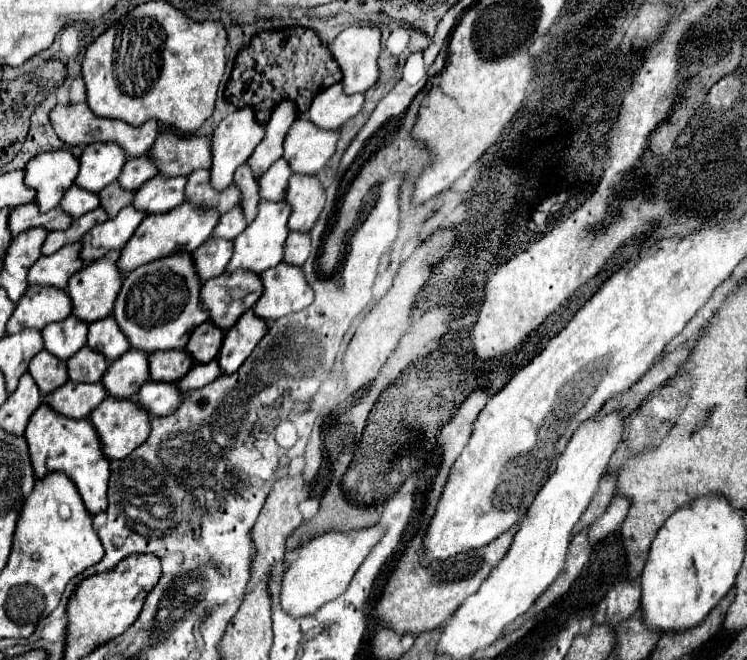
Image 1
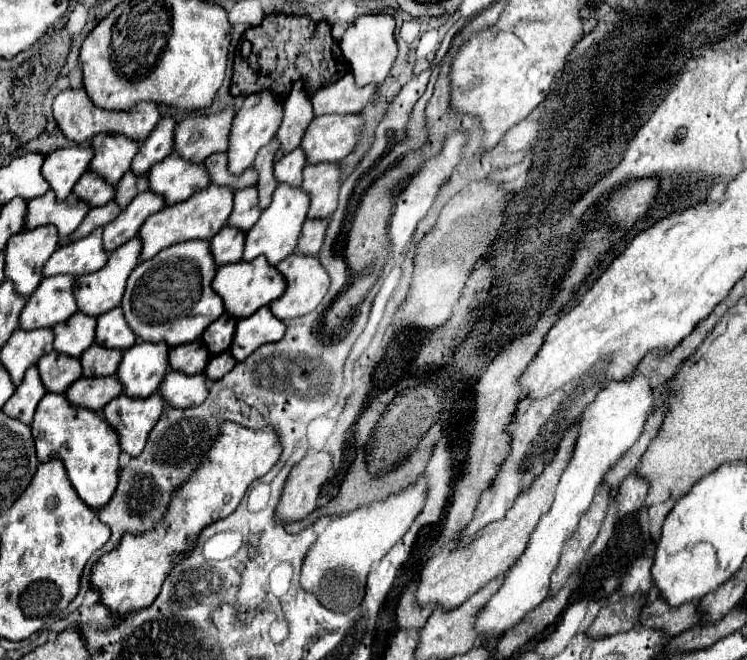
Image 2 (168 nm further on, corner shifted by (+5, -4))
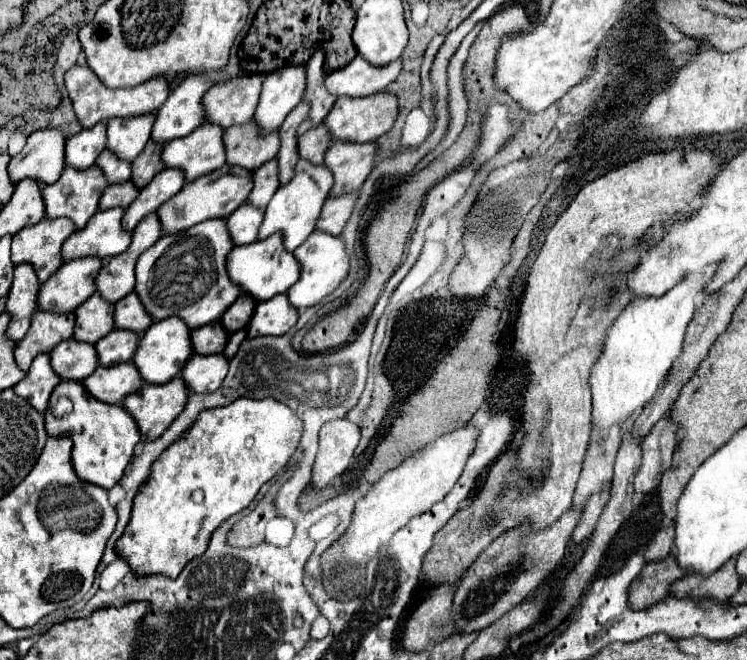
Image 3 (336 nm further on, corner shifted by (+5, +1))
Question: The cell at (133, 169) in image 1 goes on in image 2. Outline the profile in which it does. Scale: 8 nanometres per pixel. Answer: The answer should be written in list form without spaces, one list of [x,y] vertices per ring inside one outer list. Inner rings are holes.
[[[162,117],[158,127],[150,133],[150,139],[146,139],[146,143],[142,143],[140,151],[136,153],[136,157],[132,159],[132,165],[130,165],[130,171],[136,177],[146,175],[152,165],[164,161],[170,155],[174,125],[176,125],[176,121],[172,117]]]

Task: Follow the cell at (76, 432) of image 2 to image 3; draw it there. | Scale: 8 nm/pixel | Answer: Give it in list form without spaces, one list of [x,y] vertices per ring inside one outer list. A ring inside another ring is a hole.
[[[62,380],[54,388],[48,410],[46,410],[46,432],[48,432],[48,436],[70,436],[74,440],[72,462],[74,462],[76,474],[82,480],[98,484],[106,490],[120,482],[120,478],[134,454],[136,444],[142,438],[136,420],[124,410],[124,406],[104,404],[104,402],[96,400],[92,394],[86,392],[84,384],[76,382],[76,380]],[[60,396],[68,396],[74,402],[74,410],[70,414],[56,418],[50,408],[56,404],[56,400]]]

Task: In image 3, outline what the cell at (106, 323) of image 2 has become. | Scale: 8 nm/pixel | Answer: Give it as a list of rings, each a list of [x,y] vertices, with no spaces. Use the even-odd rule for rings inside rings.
[[[136,292],[116,302],[116,328],[126,328],[142,334],[152,324],[150,314],[144,310]]]

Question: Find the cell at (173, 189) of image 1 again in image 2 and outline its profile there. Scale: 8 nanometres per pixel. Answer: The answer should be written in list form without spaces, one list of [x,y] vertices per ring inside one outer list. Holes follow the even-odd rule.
[[[168,155],[168,159],[148,171],[148,183],[150,191],[160,195],[166,207],[186,201],[208,187],[202,165],[194,167],[194,163],[182,163],[182,159],[174,159],[174,155]]]

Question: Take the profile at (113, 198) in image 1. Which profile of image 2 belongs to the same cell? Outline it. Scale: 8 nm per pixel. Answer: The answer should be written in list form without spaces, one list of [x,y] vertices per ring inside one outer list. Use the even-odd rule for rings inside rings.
[[[130,171],[118,181],[116,185],[116,193],[114,193],[114,201],[118,203],[120,209],[124,209],[138,193],[146,191],[146,177],[144,179],[134,179],[134,175],[130,175]]]

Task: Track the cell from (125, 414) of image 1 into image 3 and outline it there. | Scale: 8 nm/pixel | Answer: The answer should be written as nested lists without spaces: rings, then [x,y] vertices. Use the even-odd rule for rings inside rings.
[[[172,378],[162,386],[144,384],[124,400],[124,408],[134,416],[146,440],[156,440],[174,422],[188,402],[188,386],[182,378]]]

